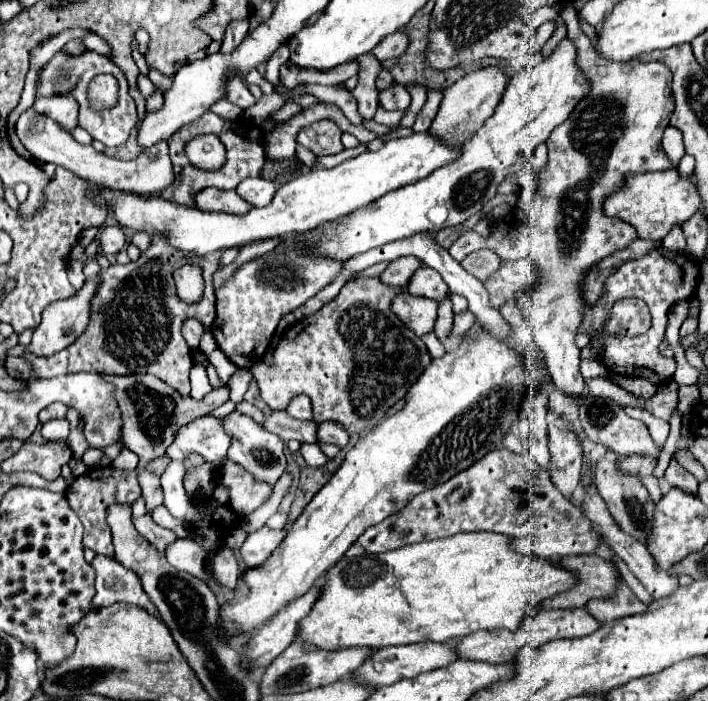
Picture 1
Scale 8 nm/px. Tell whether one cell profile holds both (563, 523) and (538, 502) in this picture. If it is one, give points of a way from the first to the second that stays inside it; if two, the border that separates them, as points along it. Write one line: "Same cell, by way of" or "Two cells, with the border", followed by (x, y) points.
Same cell, by way of (550, 513)

